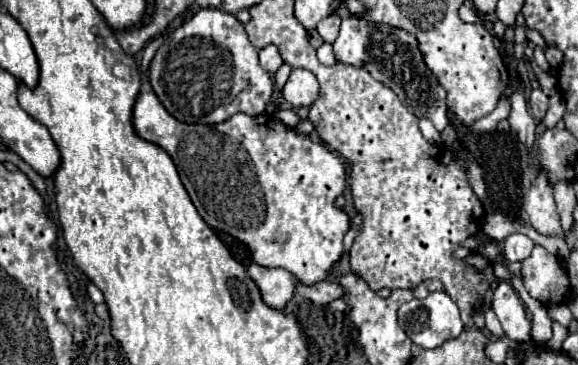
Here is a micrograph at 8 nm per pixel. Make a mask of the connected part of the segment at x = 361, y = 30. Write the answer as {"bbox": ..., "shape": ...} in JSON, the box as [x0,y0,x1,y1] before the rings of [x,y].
{"bbox":[332,16,450,132],"shape":[[[350,16],[342,20],[340,34],[332,46],[338,62],[368,70],[372,78],[388,86],[400,98],[400,102],[404,102],[404,106],[412,110],[412,114],[416,114],[418,118],[428,118],[440,132],[448,126],[450,120],[446,108],[446,90],[436,82],[436,76],[428,70],[428,66],[424,66],[414,34],[408,34],[400,28],[396,30],[386,24],[374,26],[368,20]]]}

